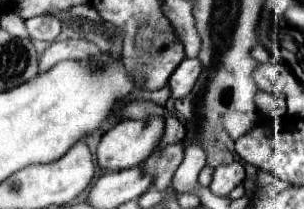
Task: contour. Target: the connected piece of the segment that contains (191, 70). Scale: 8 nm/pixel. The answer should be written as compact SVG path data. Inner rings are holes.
M183 59L181 65L169 77L171 97L179 99L181 95L187 95L193 89L193 85L197 83L201 69L203 69L203 65L199 59Z

